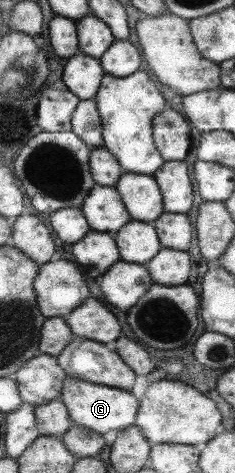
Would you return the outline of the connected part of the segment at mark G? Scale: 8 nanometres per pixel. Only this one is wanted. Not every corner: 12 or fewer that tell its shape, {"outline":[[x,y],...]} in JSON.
{"outline":[[65,376],[73,425],[102,435],[135,423],[129,391]]}

